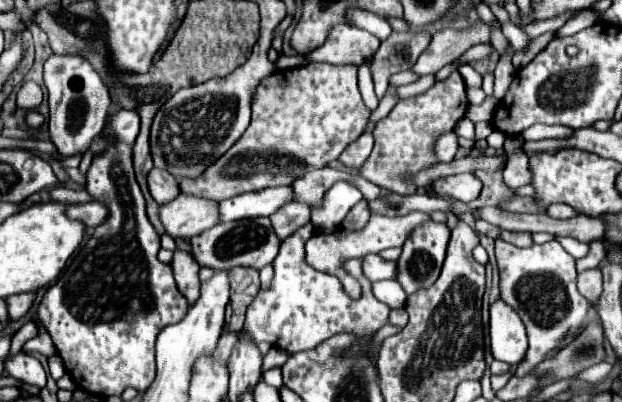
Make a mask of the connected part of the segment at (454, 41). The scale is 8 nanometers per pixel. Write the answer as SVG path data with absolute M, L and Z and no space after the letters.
M476 21L468 29L442 29L432 35L430 45L420 55L412 71L416 71L420 77L428 73L438 73L444 65L456 61L460 55L464 55L470 47L478 43L490 43L490 35L494 29L502 29L500 21L494 21L494 25L488 25L484 21Z

